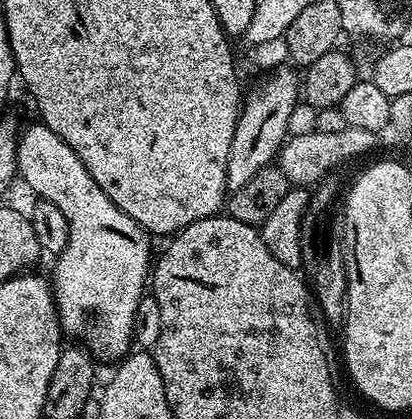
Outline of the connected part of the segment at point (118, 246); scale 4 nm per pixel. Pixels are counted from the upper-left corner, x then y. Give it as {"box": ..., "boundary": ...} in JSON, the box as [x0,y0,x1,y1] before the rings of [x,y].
{"box":[17,122,151,364],"boundary":[[[34,122],[34,126],[29,126],[26,130],[24,127],[17,135],[17,174],[34,190],[37,198],[51,200],[51,204],[63,208],[63,216],[67,216],[67,248],[56,255],[57,267],[51,273],[57,320],[62,331],[68,337],[70,334],[73,337],[71,339],[80,343],[94,359],[101,361],[102,358],[113,364],[130,353],[135,342],[136,309],[139,308],[141,298],[147,294],[147,283],[151,278],[151,238],[138,222],[131,220],[127,212],[123,212],[109,199],[107,192],[103,192],[99,184],[95,184],[83,160],[79,160],[77,153],[62,138],[55,136],[55,132],[51,132],[51,128],[47,128],[44,122]]]}

